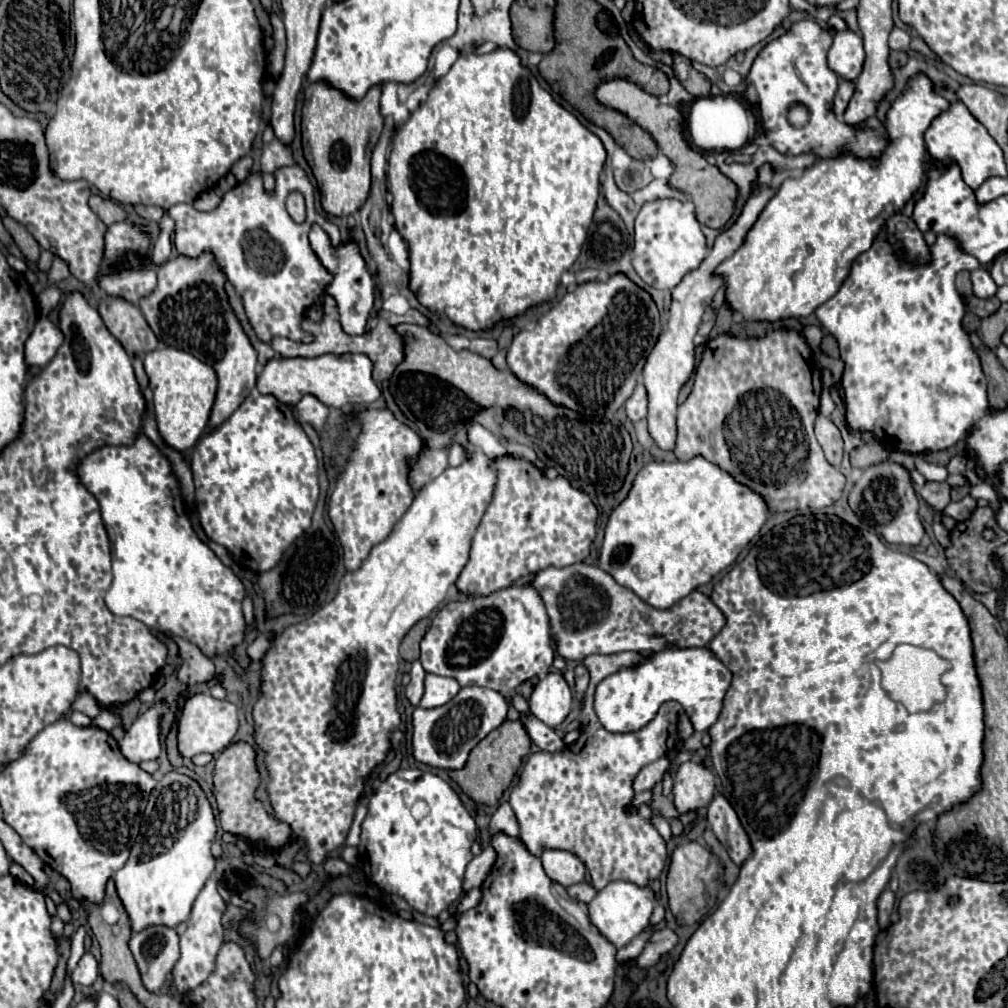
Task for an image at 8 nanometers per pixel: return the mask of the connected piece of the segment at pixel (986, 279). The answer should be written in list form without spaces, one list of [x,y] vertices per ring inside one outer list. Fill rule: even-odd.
[[[977,268],[971,272],[971,282],[973,282],[973,294],[977,298],[991,298],[997,292],[997,284],[993,282],[993,278],[989,276],[989,272],[985,268]]]

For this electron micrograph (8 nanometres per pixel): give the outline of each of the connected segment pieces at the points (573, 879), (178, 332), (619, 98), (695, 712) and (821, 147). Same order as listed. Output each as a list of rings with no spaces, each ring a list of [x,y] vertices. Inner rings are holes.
[[[545,850],[541,854],[543,870],[553,880],[567,886],[579,884],[585,880],[585,864],[581,858],[567,850]]]
[[[209,254],[197,260],[177,256],[175,260],[157,266],[157,288],[139,304],[159,342],[181,350],[191,350],[193,356],[205,364],[211,364],[217,372],[219,384],[209,418],[211,430],[221,426],[241,406],[241,402],[255,388],[257,380],[257,352],[227,304],[223,284],[225,274],[221,268],[217,268]]]
[[[629,80],[601,82],[595,88],[595,96],[603,106],[625,114],[627,118],[631,118],[635,124],[639,124],[643,130],[647,130],[653,136],[659,150],[673,164],[673,174],[669,176],[669,186],[691,196],[691,202],[695,204],[695,216],[703,226],[723,228],[727,224],[727,220],[733,216],[737,188],[735,188],[735,184],[729,184],[729,180],[725,180],[725,176],[721,176],[717,166],[707,164],[705,158],[701,156],[701,152],[697,152],[689,146],[689,142],[683,136],[683,116],[679,114],[679,110],[675,106],[661,104],[655,96],[643,92],[637,84],[633,84]]]
[[[665,648],[643,658],[633,668],[625,668],[605,678],[595,692],[595,712],[601,724],[611,732],[635,732],[657,714],[659,706],[675,700],[687,712],[695,730],[705,732],[719,718],[723,696],[731,684],[731,672],[717,660],[709,648]]]
[[[811,18],[793,22],[785,34],[765,44],[765,48],[753,60],[753,66],[747,74],[745,100],[759,118],[759,124],[771,146],[783,156],[811,152],[817,158],[839,158],[843,154],[857,158],[879,158],[889,144],[889,138],[883,132],[851,128],[833,114],[831,104],[839,78],[827,66],[827,50],[831,40],[831,32]],[[795,104],[803,104],[809,110],[809,122],[803,128],[795,128],[787,120],[789,108]]]

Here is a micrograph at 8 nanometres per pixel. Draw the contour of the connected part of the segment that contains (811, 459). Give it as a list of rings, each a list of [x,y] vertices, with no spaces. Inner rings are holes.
[[[773,330],[769,336],[757,340],[739,340],[721,334],[707,342],[701,362],[695,368],[693,390],[677,410],[677,460],[687,462],[695,456],[703,456],[729,472],[735,482],[759,494],[773,514],[797,508],[825,508],[837,502],[845,488],[845,476],[825,460],[813,434],[821,376],[803,356],[811,356],[811,350],[797,332]]]

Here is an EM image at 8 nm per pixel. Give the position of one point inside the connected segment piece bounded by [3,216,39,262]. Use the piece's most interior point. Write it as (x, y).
(29, 248)

